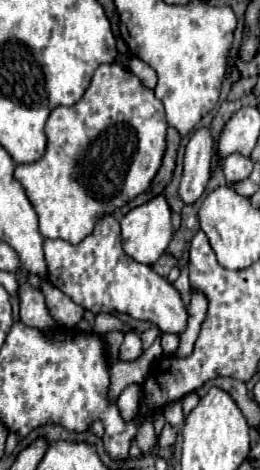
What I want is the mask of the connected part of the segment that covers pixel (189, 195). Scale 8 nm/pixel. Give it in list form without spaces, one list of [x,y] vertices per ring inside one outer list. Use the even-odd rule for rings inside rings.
[[[198,128],[188,146],[184,156],[184,170],[178,194],[184,204],[194,204],[210,178],[210,158],[212,158],[212,136],[208,128]]]

